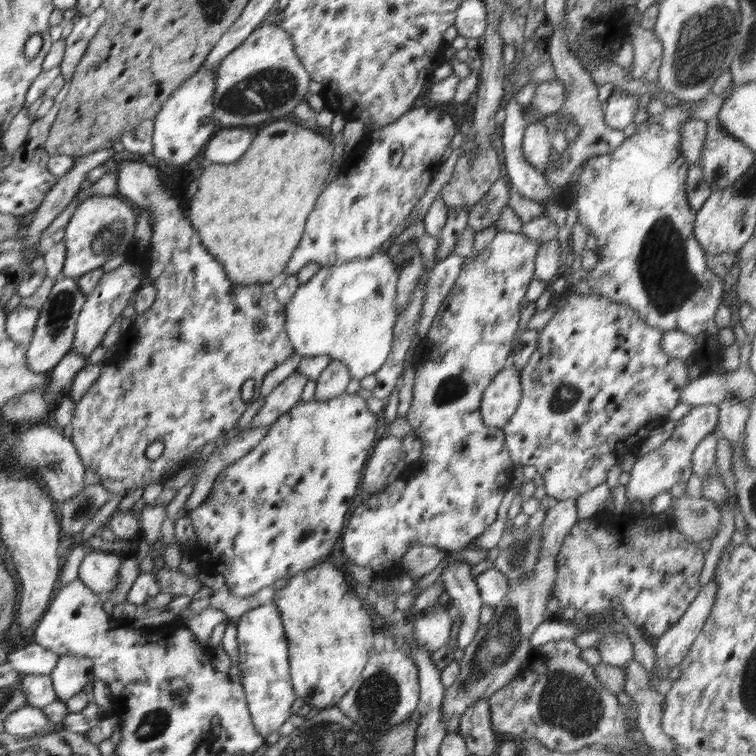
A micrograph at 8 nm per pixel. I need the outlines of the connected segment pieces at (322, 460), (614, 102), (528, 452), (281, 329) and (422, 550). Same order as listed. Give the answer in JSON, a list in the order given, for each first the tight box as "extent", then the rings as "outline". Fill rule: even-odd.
[{"extent":[187,393,382,598],"outline":[[[344,393],[336,398],[327,401],[298,401],[298,404],[278,418],[272,425],[265,437],[248,454],[240,460],[229,464],[222,472],[216,475],[216,480],[211,488],[211,493],[202,506],[194,508],[187,513],[187,517],[192,521],[198,542],[189,554],[194,554],[199,568],[222,574],[225,578],[225,585],[229,593],[234,596],[244,598],[252,596],[255,592],[268,586],[272,586],[280,578],[290,578],[295,574],[312,568],[318,563],[326,560],[333,550],[333,546],[338,542],[338,538],[344,533],[344,520],[354,497],[360,492],[360,484],[365,470],[367,459],[370,457],[368,450],[372,448],[372,442],[381,431],[382,416],[376,416],[368,411],[366,400],[357,393]]]},{"extent":[604,92,638,130],"outline":[[[614,92],[605,101],[604,122],[610,128],[623,130],[638,110],[638,95]]]},{"extent":[501,293,689,501],"outline":[[[574,293],[566,298],[560,309],[556,310],[550,322],[539,330],[536,349],[528,362],[521,368],[520,382],[522,396],[516,412],[501,428],[504,431],[505,445],[507,446],[512,462],[535,466],[537,473],[543,476],[546,497],[552,497],[557,501],[572,499],[576,501],[582,494],[586,494],[594,488],[606,483],[606,474],[610,468],[620,465],[626,454],[638,452],[640,446],[648,438],[648,434],[654,428],[660,427],[670,418],[671,410],[680,403],[680,395],[684,387],[689,383],[688,370],[685,359],[670,356],[661,347],[663,333],[655,326],[650,326],[638,313],[626,303],[617,303],[609,298],[596,293]]]},{"extent":[71,158,294,495],"outline":[[[117,158],[119,177],[117,181],[117,195],[136,207],[137,210],[149,210],[151,218],[151,225],[153,226],[153,233],[151,234],[151,252],[149,256],[149,263],[144,272],[142,283],[151,285],[157,289],[157,298],[154,299],[152,306],[141,312],[140,315],[133,317],[133,322],[130,326],[131,331],[126,335],[124,342],[118,349],[108,364],[104,367],[102,374],[96,379],[96,382],[90,387],[90,390],[75,404],[74,414],[71,420],[72,435],[71,441],[74,443],[82,464],[88,470],[94,470],[96,474],[100,475],[100,481],[104,484],[104,489],[108,489],[108,493],[117,495],[122,491],[135,491],[139,487],[146,488],[150,483],[166,482],[170,476],[168,472],[177,464],[185,462],[188,456],[202,450],[208,442],[216,441],[216,438],[224,436],[228,430],[232,430],[238,424],[240,416],[248,410],[248,405],[254,400],[261,398],[260,385],[263,383],[265,374],[270,370],[274,370],[276,366],[282,364],[287,358],[290,358],[294,353],[294,347],[290,342],[285,329],[285,305],[276,300],[276,290],[281,286],[281,282],[276,282],[276,277],[270,283],[262,283],[257,285],[241,286],[232,285],[228,279],[228,275],[221,263],[218,263],[216,257],[210,254],[206,247],[201,243],[198,231],[194,230],[191,220],[186,217],[185,205],[176,200],[169,189],[164,185],[164,180],[161,178],[159,167],[153,167],[146,162],[141,163],[140,160],[129,159],[125,162],[125,158]],[[246,380],[254,380],[255,391],[252,400],[249,403],[244,403],[240,398],[242,384]],[[160,440],[164,444],[164,450],[156,460],[149,460],[146,457],[146,448]]]},{"extent":[400,545,446,576],"outline":[[[416,545],[402,557],[400,564],[404,568],[404,574],[422,576],[432,572],[446,557],[445,550]]]}]

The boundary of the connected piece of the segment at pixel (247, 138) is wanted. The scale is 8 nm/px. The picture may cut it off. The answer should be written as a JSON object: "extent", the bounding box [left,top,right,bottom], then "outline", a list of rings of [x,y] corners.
{"extent":[203,127,254,165],"outline":[[[229,127],[219,131],[203,150],[203,165],[230,164],[240,160],[252,145],[253,139],[254,134],[250,130],[242,130],[238,127]]]}

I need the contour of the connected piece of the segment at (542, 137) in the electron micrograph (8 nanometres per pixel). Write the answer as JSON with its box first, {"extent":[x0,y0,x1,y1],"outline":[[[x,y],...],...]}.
{"extent":[523,122,553,170],"outline":[[[542,122],[527,125],[523,135],[525,159],[537,170],[544,168],[549,161],[553,134]]]}

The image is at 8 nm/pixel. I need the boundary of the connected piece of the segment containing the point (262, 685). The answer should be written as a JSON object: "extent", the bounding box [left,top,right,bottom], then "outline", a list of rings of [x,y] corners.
{"extent":[237,603,297,738],"outline":[[[272,603],[257,606],[237,621],[238,667],[240,686],[247,700],[252,724],[263,738],[276,732],[292,716],[291,706],[297,700],[289,671],[289,648],[283,620],[278,607]]]}

